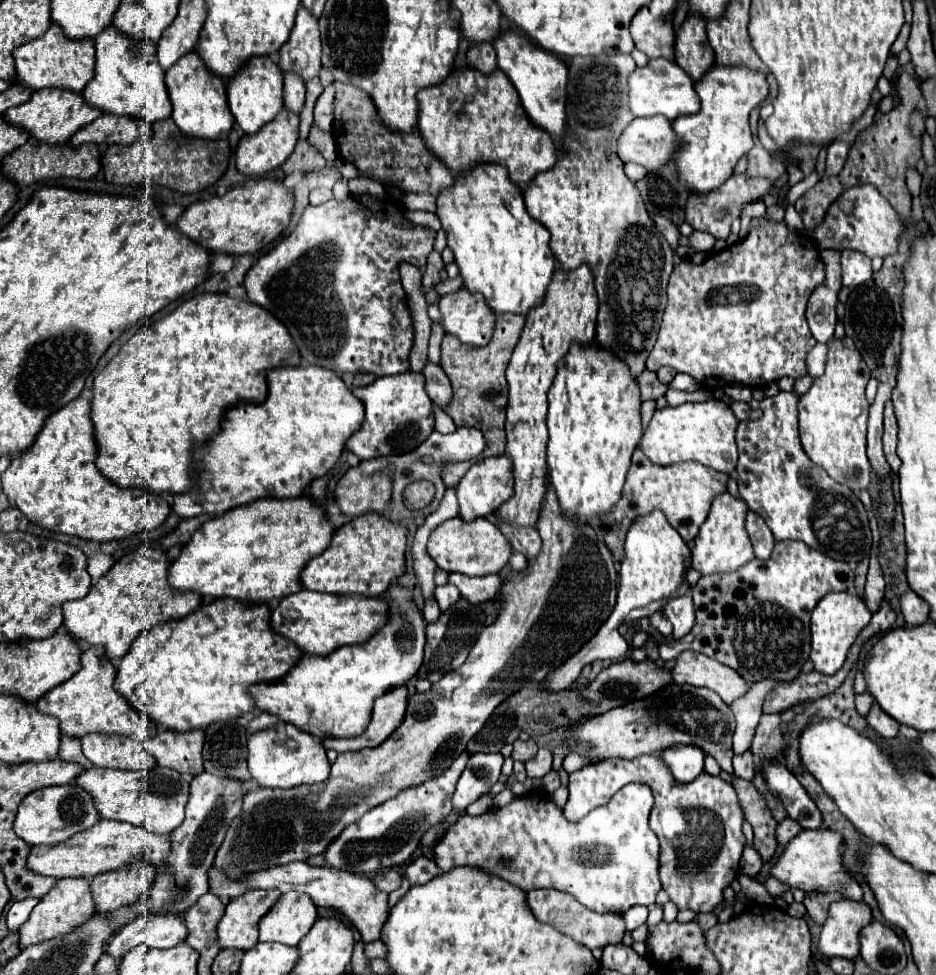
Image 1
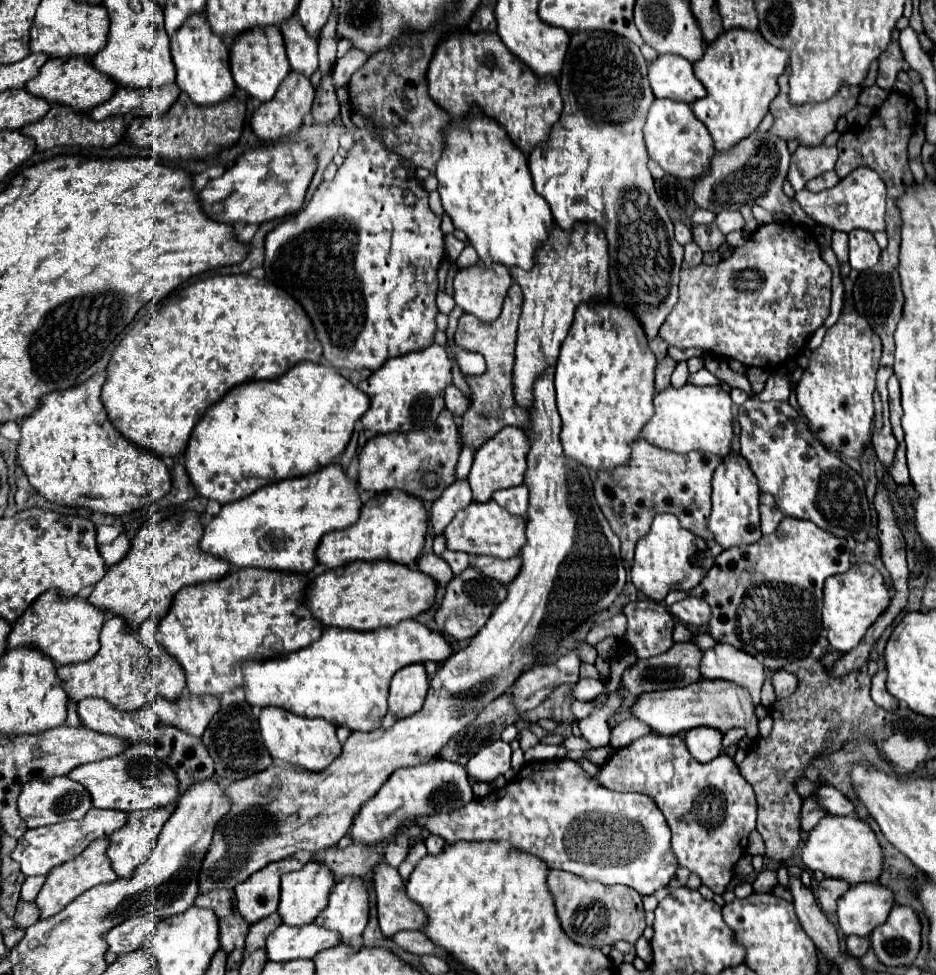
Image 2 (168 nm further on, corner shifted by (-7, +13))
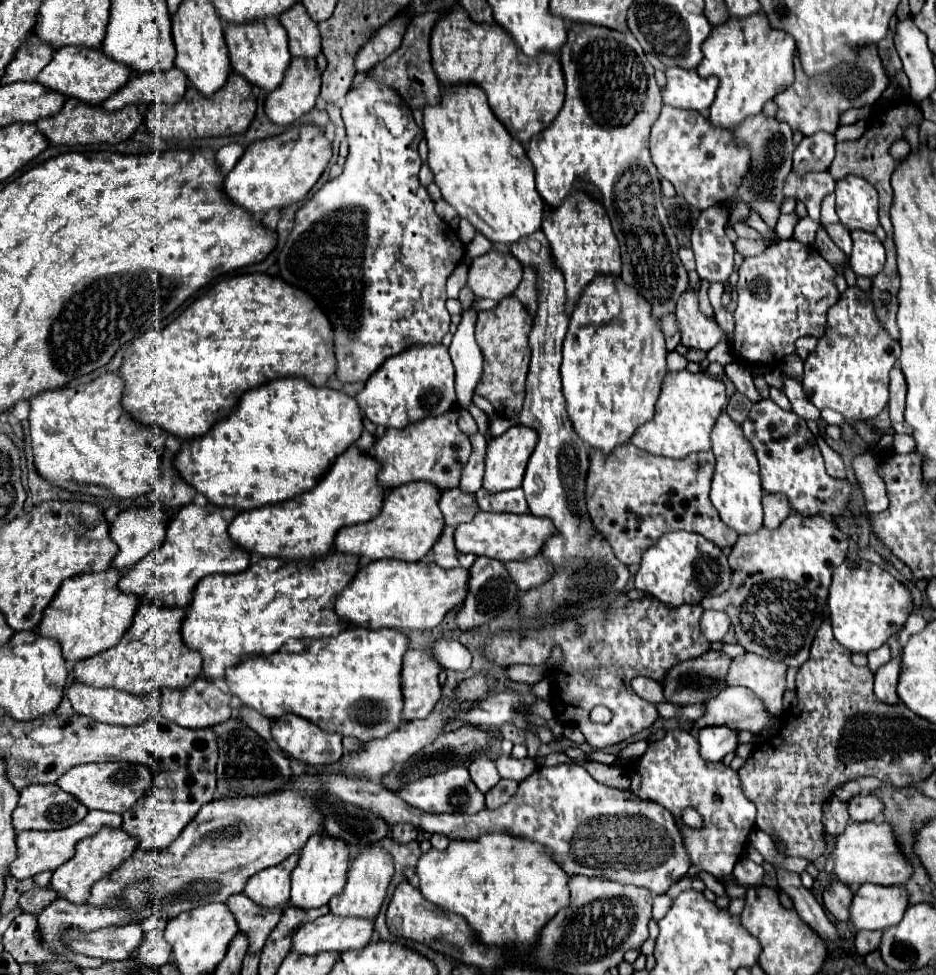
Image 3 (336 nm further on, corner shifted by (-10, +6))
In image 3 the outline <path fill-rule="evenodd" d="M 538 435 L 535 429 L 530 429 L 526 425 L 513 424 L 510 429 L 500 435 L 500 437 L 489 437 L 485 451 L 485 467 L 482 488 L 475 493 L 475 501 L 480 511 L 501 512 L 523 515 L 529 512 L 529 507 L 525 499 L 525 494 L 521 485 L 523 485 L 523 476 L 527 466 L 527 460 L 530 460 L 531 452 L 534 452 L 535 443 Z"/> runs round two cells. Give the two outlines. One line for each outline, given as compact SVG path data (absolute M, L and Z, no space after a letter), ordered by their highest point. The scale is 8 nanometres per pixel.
M513 424L510 429L500 435L500 437L489 437L485 451L485 467L482 488L488 493L499 493L515 489L523 485L523 476L530 460L531 452L534 452L538 435L535 429L530 429L526 425Z
M521 487L493 494L481 488L475 493L475 501L480 511L516 515L523 515L529 512L525 494Z

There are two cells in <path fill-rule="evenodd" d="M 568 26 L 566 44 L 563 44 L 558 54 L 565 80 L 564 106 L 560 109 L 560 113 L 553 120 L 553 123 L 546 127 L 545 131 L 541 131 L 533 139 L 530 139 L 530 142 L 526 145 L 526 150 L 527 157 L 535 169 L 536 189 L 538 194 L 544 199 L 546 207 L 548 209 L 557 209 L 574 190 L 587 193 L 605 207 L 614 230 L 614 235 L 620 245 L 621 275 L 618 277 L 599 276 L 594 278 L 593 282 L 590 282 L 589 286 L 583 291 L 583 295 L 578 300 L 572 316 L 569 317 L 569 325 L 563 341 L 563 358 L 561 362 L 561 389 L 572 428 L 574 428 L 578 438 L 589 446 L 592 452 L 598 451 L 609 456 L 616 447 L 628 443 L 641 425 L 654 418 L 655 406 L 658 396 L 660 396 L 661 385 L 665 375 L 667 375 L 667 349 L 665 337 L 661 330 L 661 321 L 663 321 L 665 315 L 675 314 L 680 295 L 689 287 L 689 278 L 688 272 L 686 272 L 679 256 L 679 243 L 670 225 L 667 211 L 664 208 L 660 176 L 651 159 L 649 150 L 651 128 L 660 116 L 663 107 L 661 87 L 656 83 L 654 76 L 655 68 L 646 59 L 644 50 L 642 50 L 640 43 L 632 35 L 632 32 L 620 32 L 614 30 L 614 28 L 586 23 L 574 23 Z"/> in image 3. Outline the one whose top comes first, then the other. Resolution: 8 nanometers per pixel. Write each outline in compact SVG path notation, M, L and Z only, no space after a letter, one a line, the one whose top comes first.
M574 23L568 26L566 44L563 44L558 54L565 80L564 106L560 109L560 113L558 113L553 120L553 123L550 123L545 131L541 131L541 133L538 133L533 139L530 139L530 142L526 145L527 157L530 159L535 169L535 186L538 194L544 199L548 209L557 209L574 190L583 191L583 193L587 193L596 199L596 201L602 203L610 218L614 235L620 245L621 275L619 276L626 285L635 288L635 291L642 295L643 299L651 303L651 316L653 316L655 321L661 322L665 315L675 314L677 301L680 295L689 287L688 272L686 272L684 264L679 256L679 243L670 225L667 211L664 208L663 193L659 180L660 176L651 159L649 150L651 128L654 122L656 122L656 119L660 116L663 107L661 87L656 83L656 78L654 76L655 68L652 67L648 59L646 59L644 50L642 50L640 43L638 43L634 35L632 35L632 32L620 32L614 30L614 28L586 23Z
M599 276L594 278L593 282L590 282L589 286L583 291L583 295L581 295L581 298L578 300L578 304L576 308L574 308L572 316L569 317L569 325L563 341L562 355L561 389L565 400L566 411L568 412L568 417L570 418L572 428L574 428L576 435L582 442L589 446L592 452L598 451L609 456L614 452L616 447L628 443L632 435L636 433L636 430L638 430L641 425L654 418L655 406L658 396L660 396L661 385L665 375L667 375L665 337L661 330L661 322L655 321L653 316L651 316L651 303L643 299L642 295L635 291L635 288L626 285L620 276Z

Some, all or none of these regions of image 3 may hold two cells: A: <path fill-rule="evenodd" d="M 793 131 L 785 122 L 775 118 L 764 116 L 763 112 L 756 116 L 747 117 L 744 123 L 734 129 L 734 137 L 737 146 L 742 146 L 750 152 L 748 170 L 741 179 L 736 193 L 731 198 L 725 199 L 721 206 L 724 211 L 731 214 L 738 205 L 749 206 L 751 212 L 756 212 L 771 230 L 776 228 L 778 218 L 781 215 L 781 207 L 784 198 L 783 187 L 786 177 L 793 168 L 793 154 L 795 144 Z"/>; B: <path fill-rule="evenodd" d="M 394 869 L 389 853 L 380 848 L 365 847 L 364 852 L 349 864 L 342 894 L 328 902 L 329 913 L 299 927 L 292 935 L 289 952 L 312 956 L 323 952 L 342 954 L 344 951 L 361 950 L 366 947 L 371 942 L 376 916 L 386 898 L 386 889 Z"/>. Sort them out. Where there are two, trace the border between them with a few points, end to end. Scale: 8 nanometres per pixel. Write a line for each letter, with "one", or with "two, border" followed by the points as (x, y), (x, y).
A: one
B: two, border (329, 912), (338, 916), (374, 920)

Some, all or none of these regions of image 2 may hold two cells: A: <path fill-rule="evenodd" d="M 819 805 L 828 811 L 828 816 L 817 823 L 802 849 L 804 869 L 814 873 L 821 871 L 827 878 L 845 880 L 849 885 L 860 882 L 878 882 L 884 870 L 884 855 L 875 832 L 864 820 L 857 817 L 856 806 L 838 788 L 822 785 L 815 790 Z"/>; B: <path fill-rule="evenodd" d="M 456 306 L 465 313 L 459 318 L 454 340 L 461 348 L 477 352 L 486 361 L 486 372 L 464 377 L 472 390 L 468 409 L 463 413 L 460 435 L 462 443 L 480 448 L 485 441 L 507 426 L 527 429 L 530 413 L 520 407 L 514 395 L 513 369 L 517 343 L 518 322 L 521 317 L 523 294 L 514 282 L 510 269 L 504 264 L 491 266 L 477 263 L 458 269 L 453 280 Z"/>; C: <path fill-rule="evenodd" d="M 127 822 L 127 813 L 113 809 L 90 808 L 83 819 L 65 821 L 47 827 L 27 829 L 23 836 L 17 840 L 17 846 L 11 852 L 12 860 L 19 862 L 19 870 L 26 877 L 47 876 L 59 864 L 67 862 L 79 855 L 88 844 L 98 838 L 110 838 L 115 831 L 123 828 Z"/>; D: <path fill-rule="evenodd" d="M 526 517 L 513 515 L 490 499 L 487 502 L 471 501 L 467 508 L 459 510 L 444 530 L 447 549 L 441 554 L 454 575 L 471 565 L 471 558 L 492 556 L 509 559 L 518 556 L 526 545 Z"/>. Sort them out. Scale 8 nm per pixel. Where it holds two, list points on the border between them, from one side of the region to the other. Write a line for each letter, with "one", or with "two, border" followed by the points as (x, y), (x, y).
A: two, border (828, 815), (842, 815), (856, 816)
B: two, border (513, 280), (505, 294), (500, 312), (493, 321), (483, 321), (473, 313), (465, 313)
C: one
D: two, border (447, 549), (465, 551), (471, 557)

